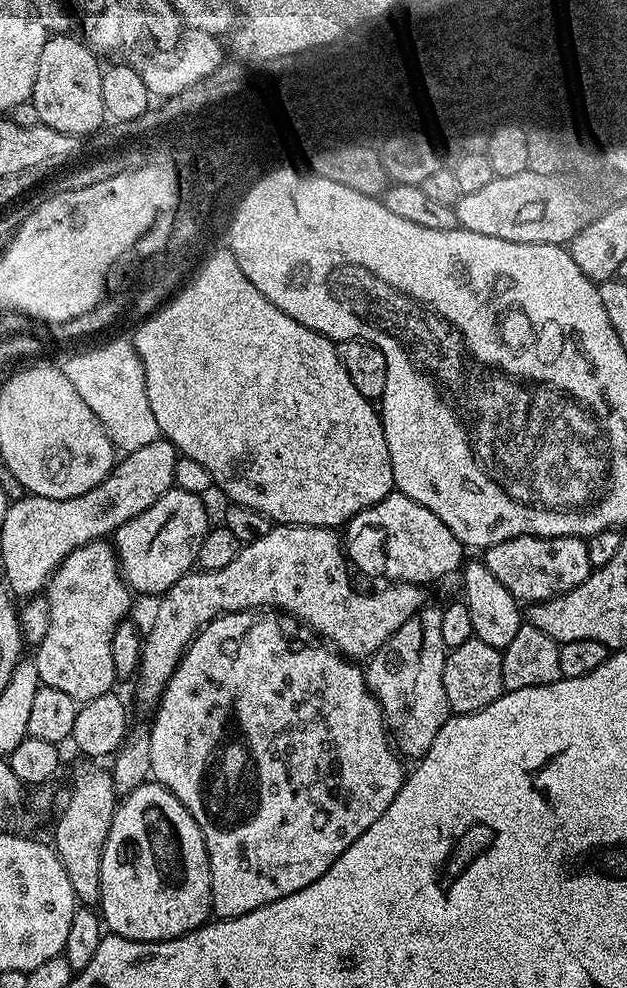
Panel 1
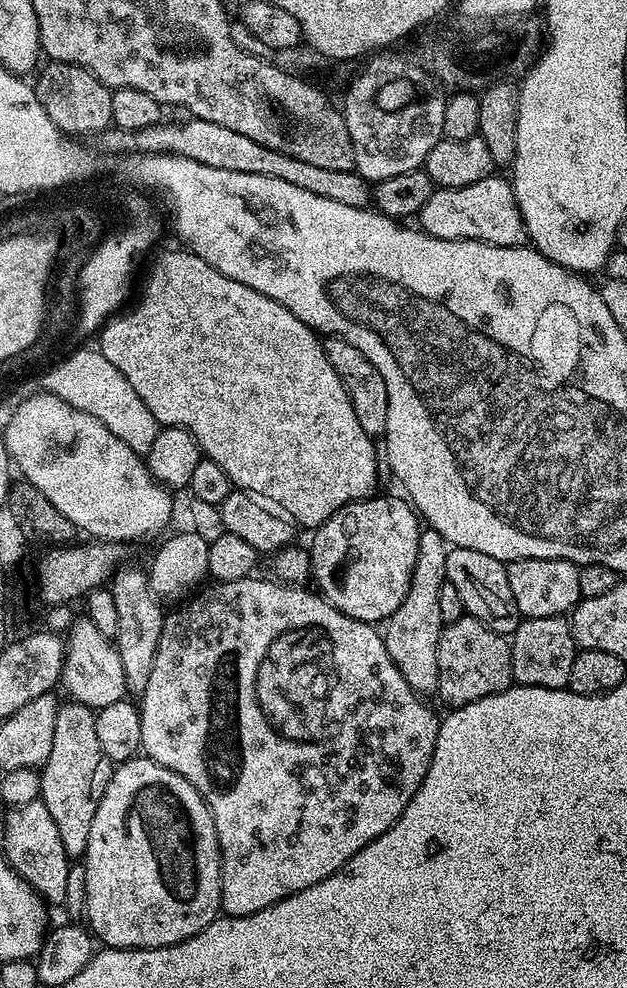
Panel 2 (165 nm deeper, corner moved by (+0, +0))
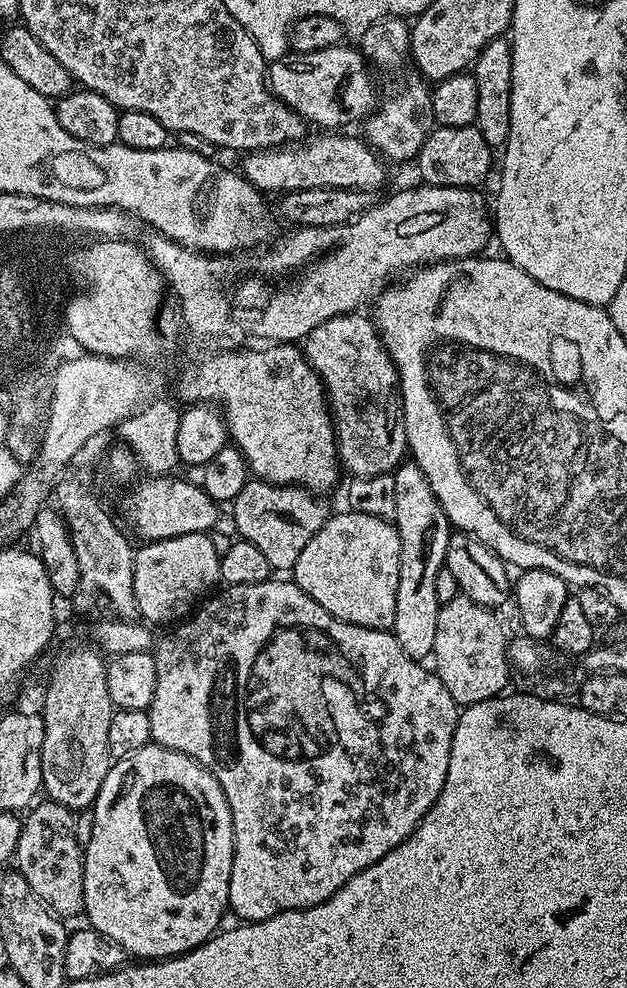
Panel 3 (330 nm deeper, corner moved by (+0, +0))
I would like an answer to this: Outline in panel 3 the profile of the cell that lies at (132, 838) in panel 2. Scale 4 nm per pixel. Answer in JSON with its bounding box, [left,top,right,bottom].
[82,742,234,962]

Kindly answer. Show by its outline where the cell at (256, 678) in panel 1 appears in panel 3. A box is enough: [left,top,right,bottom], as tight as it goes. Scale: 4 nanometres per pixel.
[146,579,461,922]

